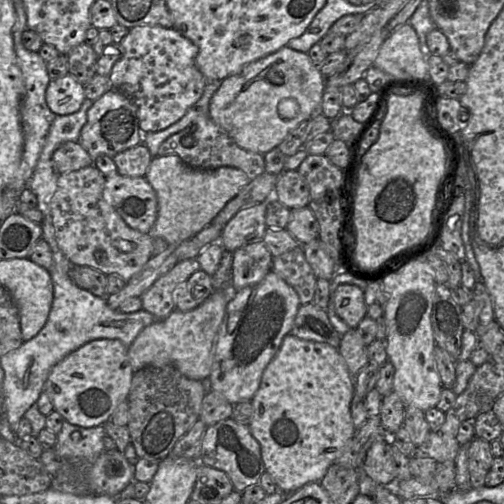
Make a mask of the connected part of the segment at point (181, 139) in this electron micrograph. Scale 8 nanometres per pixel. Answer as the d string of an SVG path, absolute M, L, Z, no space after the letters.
M210 116L198 117L185 129L167 138L159 147L157 156L176 155L187 166L195 169L215 169L223 166L241 169L250 180L265 172L264 155L239 147Z

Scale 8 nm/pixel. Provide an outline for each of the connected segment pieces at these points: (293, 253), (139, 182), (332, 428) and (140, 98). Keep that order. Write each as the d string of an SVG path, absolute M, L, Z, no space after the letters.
M302 245L273 257L272 271L294 288L301 305L312 303L317 277L305 258Z
M119 173L106 177L105 196L129 227L150 233L158 217L158 198L145 177L126 177Z
M291 333L283 338L251 400L253 417L249 425L251 434L260 444L266 472L272 476L278 491L297 491L309 483L320 482L329 467L336 464L357 432L351 416L353 397L354 376L337 348L326 343L303 340Z
M133 27L119 46L121 57L108 75L110 87L125 94L136 106L142 133L166 129L180 120L202 96L207 80L195 64L198 47L173 27Z

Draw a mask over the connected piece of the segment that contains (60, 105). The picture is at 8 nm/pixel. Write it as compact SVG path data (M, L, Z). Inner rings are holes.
M70 73L50 80L45 96L49 109L60 116L77 112L86 98L84 85Z

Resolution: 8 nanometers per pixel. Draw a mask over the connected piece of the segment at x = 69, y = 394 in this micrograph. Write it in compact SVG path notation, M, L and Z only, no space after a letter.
M97 339L81 346L56 364L45 382L54 410L65 421L91 428L110 421L118 405L128 400L134 375L128 347L117 339Z

